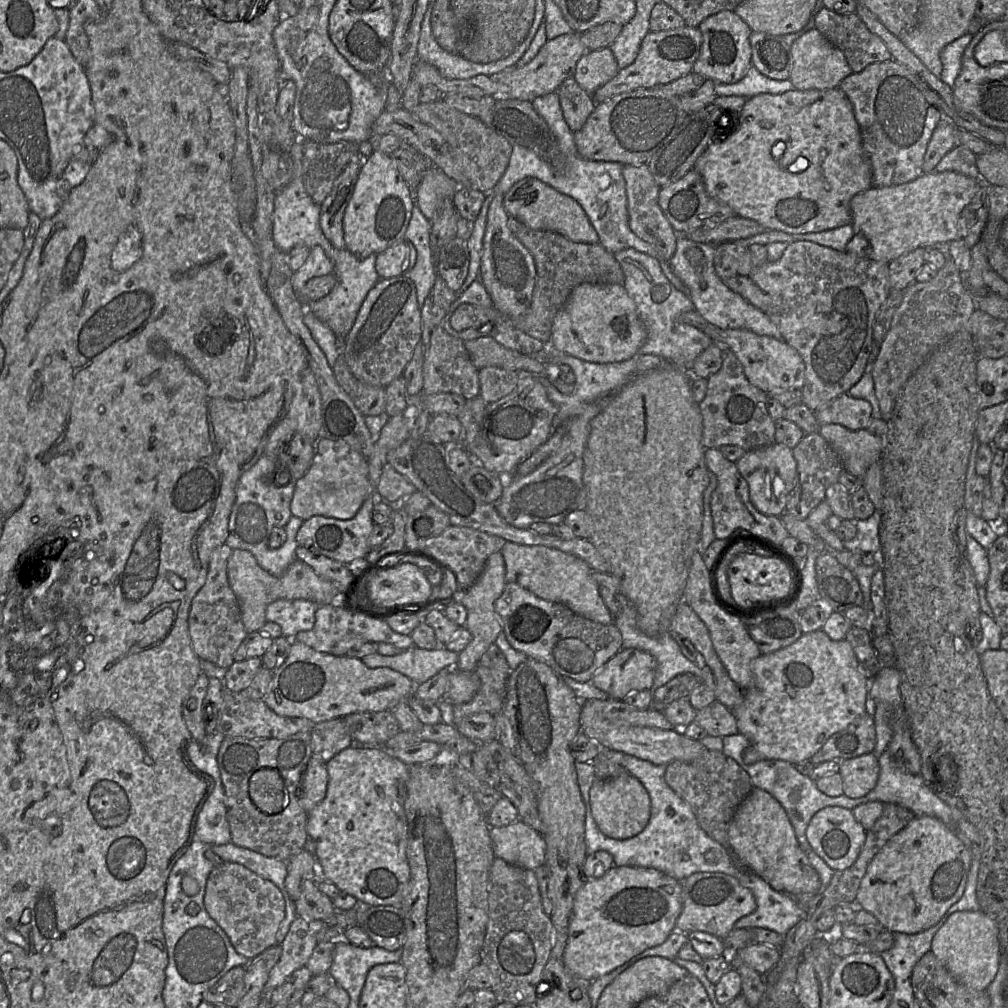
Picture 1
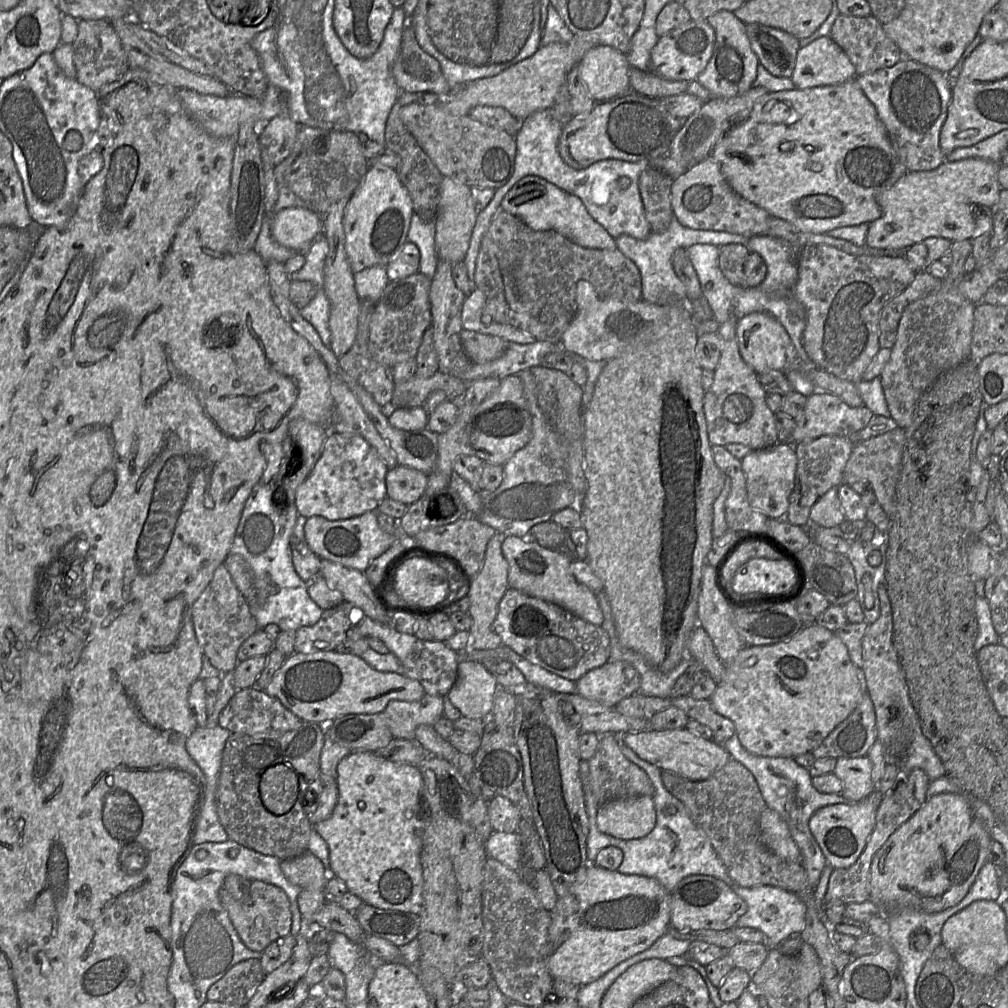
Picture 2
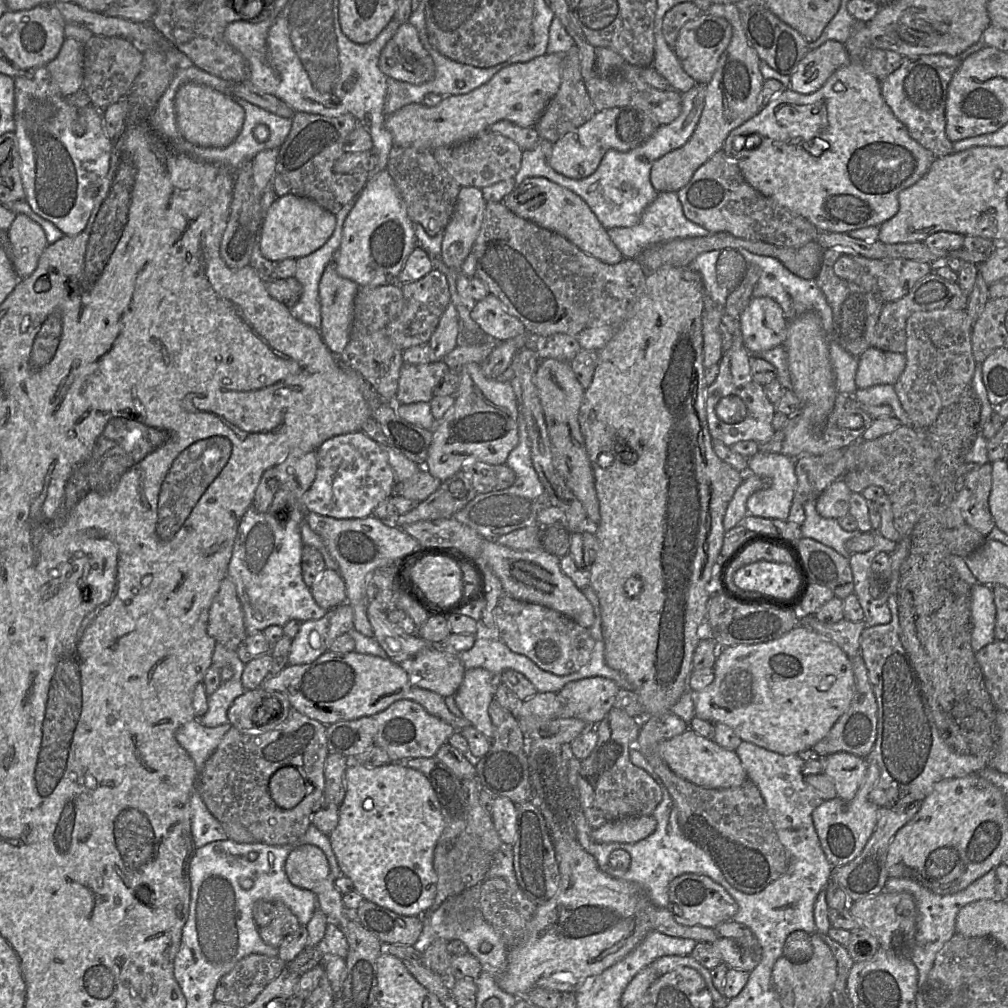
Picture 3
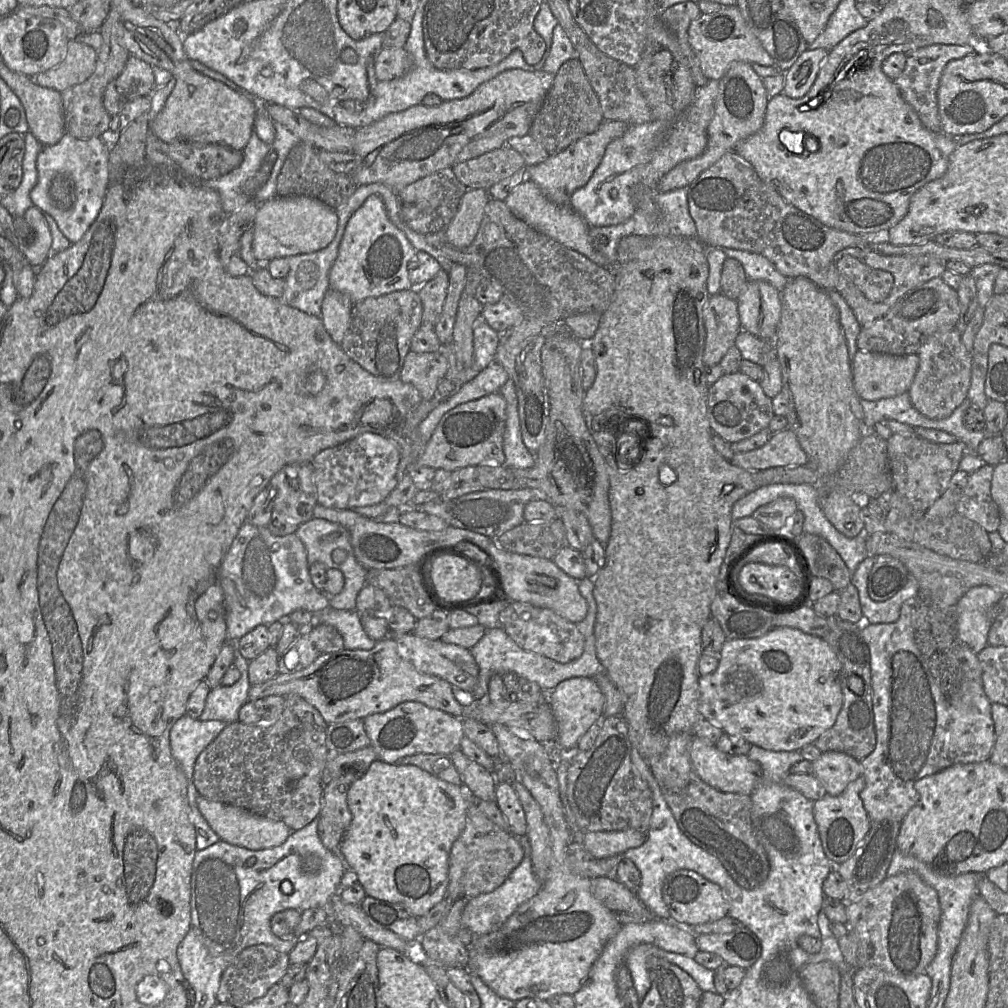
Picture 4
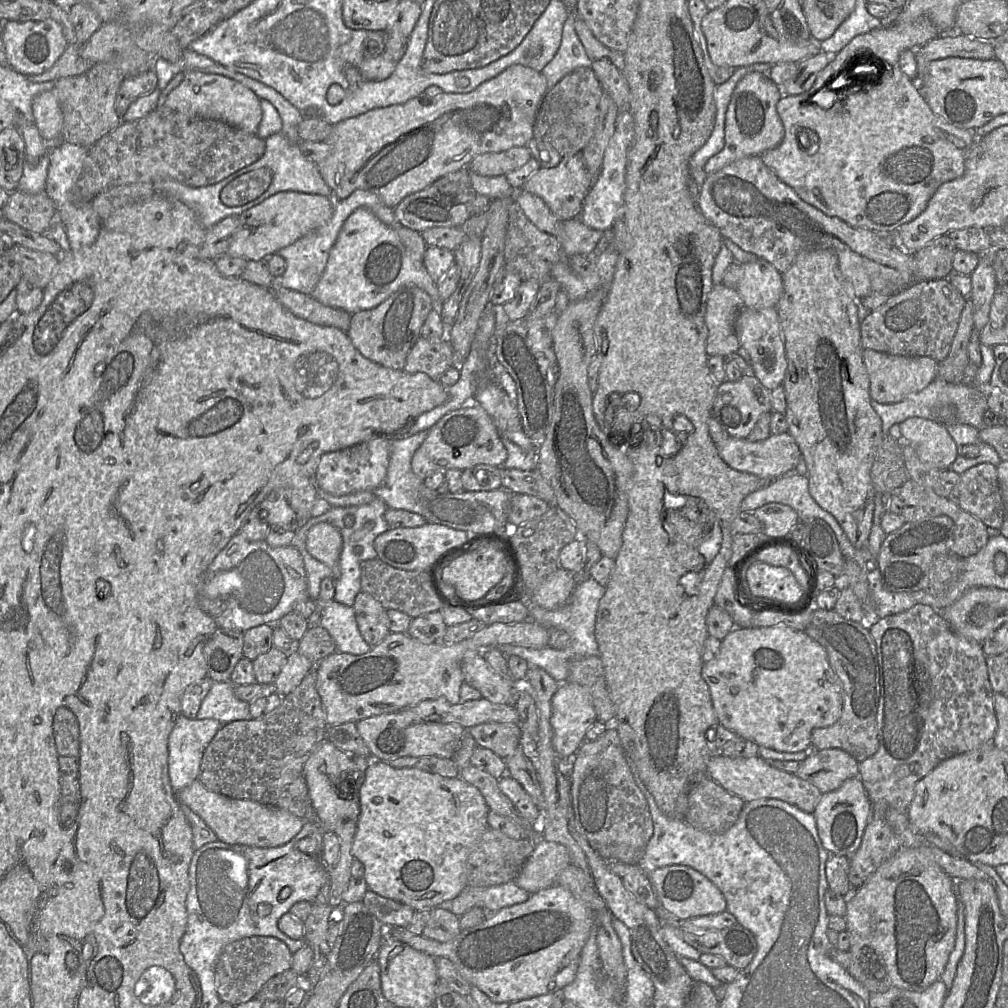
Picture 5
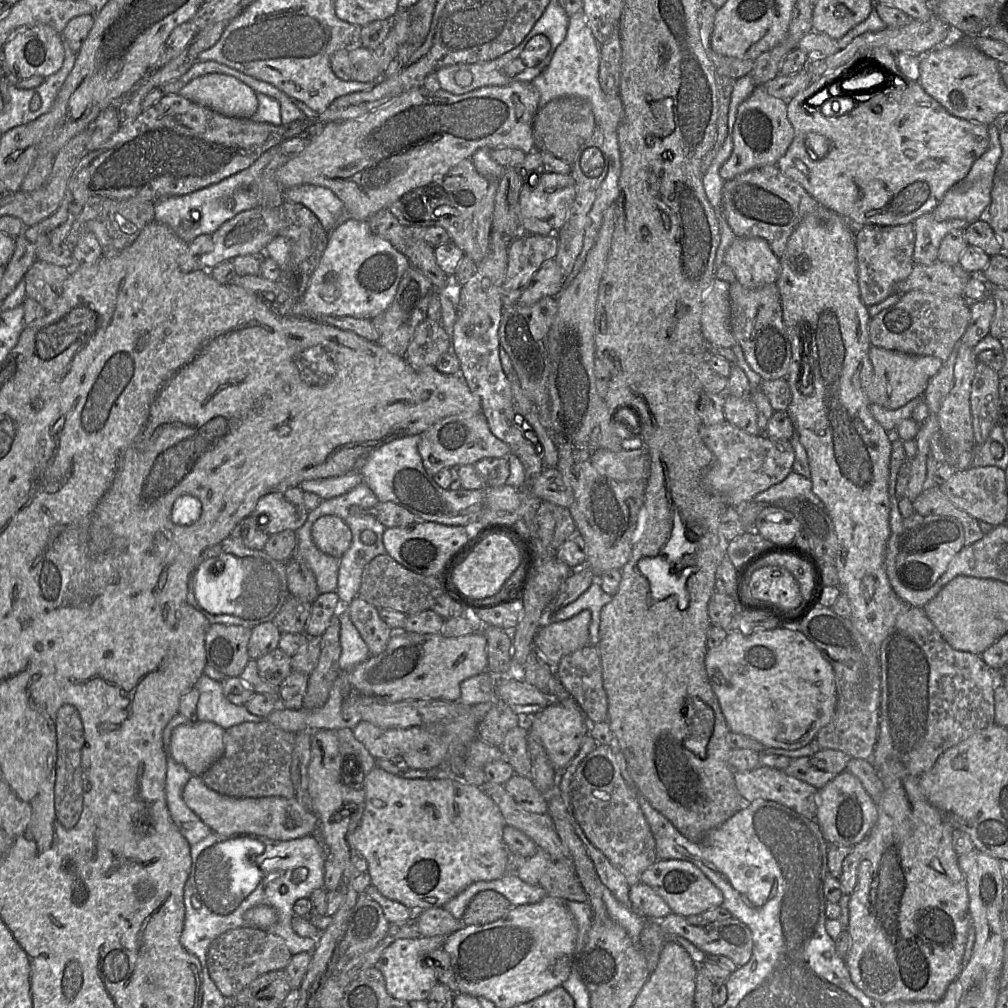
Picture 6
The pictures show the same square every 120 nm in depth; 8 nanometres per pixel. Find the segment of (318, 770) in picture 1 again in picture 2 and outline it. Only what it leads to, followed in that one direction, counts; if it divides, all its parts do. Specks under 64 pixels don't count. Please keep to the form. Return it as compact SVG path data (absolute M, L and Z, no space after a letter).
M323 774L309 785L309 791L312 791L316 797L310 796L304 800L304 809L306 810L309 821L315 825L331 816L338 800L338 788L334 778Z

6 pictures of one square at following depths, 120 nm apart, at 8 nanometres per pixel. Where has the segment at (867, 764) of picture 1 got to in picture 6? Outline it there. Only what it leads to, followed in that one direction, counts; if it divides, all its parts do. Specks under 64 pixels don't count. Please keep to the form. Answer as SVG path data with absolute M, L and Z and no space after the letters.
M820 749L812 756L792 759L783 771L820 790L846 771L850 756L839 750Z

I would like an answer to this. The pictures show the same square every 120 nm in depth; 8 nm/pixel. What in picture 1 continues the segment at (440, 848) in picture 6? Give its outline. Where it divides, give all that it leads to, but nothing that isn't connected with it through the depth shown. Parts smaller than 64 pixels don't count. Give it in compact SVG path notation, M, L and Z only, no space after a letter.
M353 744L327 761L326 768L328 772L328 785L325 798L307 813L308 819L306 826L308 837L315 845L315 858L319 870L319 879L325 879L333 883L340 891L354 896L360 904L400 906L410 878L410 868L406 856L407 820L404 808L410 766L394 756L393 753L384 749L384 747Z

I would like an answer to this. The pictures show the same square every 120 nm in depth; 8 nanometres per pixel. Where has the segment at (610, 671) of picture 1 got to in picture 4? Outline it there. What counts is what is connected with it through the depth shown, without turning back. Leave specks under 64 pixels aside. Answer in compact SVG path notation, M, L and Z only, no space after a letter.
M575 677L559 683L548 694L548 703L551 706L557 724L557 742L565 752L573 752L577 743L592 726L599 724L603 718L604 696L593 678Z

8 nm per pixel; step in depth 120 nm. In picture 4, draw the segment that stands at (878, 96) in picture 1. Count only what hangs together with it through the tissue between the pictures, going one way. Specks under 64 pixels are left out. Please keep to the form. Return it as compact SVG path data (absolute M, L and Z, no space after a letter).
M970 43L964 45L934 44L906 53L902 74L894 80L904 100L912 106L922 124L932 132L942 132L937 102L937 91L942 71L948 62L975 53Z

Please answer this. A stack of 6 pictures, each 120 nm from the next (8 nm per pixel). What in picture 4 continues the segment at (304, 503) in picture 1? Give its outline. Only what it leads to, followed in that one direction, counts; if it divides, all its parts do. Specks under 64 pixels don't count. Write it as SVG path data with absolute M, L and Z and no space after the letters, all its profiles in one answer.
M373 432L359 434L320 451L311 460L317 504L335 509L353 509L384 501L397 485L399 461L397 443Z

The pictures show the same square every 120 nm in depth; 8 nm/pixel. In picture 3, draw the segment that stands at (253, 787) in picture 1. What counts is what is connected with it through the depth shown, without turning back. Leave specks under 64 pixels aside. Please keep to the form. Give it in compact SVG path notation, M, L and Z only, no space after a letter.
M284 766L275 771L268 787L276 805L286 810L294 808L305 796L304 780L292 766Z

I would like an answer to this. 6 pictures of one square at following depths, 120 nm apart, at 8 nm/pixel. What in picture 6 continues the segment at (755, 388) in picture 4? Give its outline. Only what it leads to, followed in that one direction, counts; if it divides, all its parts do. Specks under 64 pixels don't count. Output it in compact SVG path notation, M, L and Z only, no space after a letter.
M726 394L724 402L726 421L750 435L764 435L757 425L756 405L751 397L738 398Z

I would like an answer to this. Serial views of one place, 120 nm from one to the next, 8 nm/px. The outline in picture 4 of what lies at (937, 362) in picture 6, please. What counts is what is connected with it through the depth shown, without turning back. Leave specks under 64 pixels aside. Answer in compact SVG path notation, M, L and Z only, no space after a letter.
M859 350L852 360L854 389L860 399L876 401L908 392L919 367L917 354L893 355Z

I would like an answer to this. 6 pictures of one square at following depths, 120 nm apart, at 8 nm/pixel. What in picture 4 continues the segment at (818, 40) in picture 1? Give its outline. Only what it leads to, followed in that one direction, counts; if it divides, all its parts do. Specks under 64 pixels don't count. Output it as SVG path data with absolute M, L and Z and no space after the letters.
M825 49L806 50L785 73L783 93L790 98L804 97L812 88L820 68L829 51Z

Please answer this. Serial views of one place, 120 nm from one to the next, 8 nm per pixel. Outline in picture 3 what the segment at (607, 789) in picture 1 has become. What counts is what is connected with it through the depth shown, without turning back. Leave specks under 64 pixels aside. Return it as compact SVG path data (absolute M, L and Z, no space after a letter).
M652 815L622 818L592 830L597 843L636 843L651 835L657 826Z

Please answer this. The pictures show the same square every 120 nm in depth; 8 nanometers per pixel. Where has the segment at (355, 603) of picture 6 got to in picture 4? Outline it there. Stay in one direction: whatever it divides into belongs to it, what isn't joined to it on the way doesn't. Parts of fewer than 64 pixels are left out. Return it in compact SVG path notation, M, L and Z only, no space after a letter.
M366 584L356 599L356 612L367 635L379 641L390 635L392 604L383 590Z

